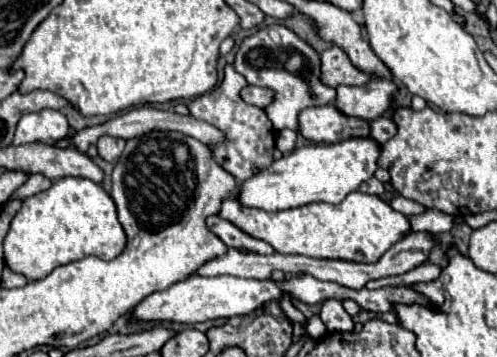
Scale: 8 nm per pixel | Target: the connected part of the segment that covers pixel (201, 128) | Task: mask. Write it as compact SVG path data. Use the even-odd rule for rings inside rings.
M137 107L137 109L131 109L131 111L127 111L127 113L119 115L119 117L115 117L115 119L111 119L111 121L103 123L103 125L95 125L95 127L81 129L81 131L75 133L75 137L71 137L71 139L69 139L69 137L67 137L67 139L61 139L57 145L59 145L59 147L69 147L69 145L71 145L71 147L79 149L81 153L85 153L87 147L89 147L89 143L95 143L101 135L133 139L133 137L141 137L141 135L145 135L145 133L149 133L149 131L179 131L179 133L183 133L183 135L189 135L189 137L193 137L193 139L205 143L205 145L213 145L213 143L219 143L219 141L225 139L225 135L223 135L221 131L217 131L215 127L211 127L211 125L205 123L205 121L193 119L191 115L177 115L175 111L159 111L159 109L153 109L153 107Z

